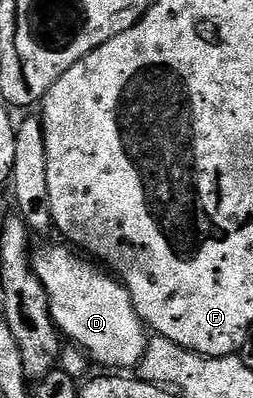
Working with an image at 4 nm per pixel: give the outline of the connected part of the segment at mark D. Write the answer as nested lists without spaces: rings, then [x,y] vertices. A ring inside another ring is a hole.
[[[50,246],[39,254],[37,251],[32,258],[36,276],[46,289],[50,315],[59,335],[85,350],[93,365],[95,362],[98,366],[107,366],[110,372],[133,371],[146,351],[148,327],[136,312],[130,294],[117,277],[62,246]]]

